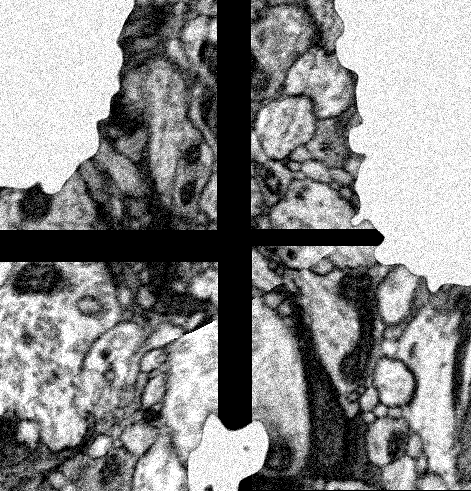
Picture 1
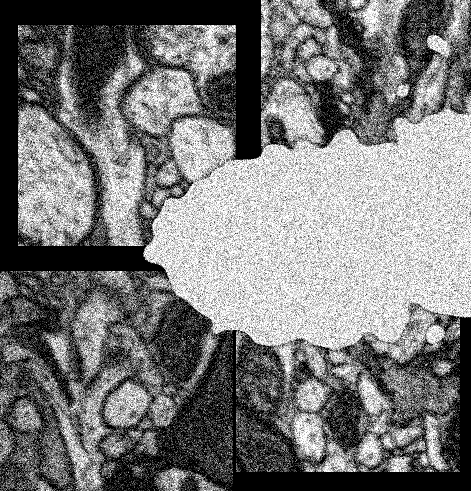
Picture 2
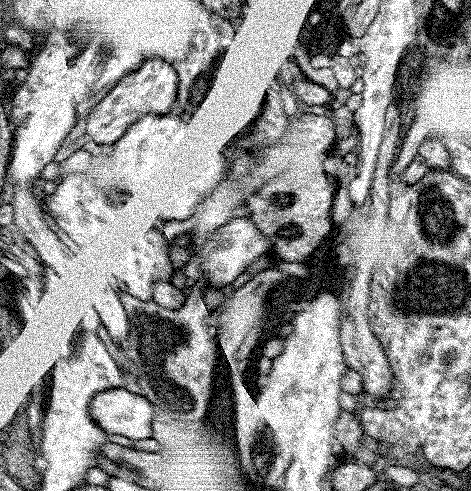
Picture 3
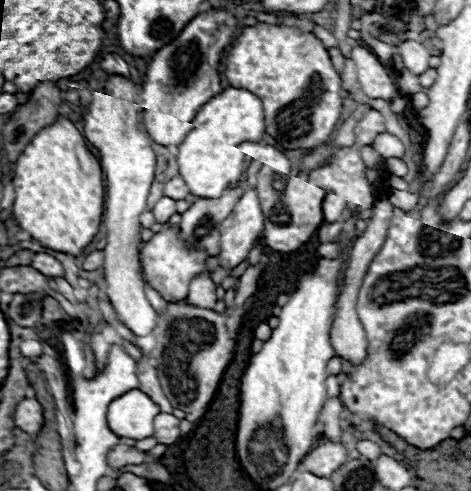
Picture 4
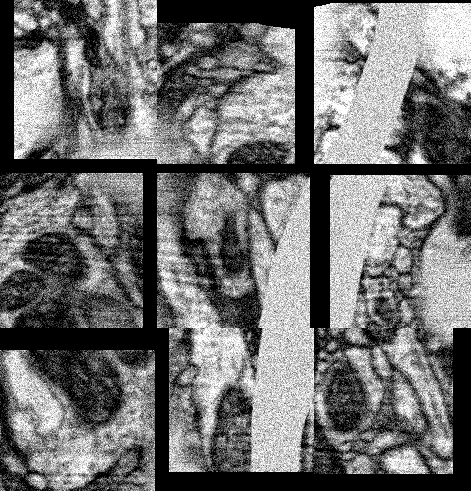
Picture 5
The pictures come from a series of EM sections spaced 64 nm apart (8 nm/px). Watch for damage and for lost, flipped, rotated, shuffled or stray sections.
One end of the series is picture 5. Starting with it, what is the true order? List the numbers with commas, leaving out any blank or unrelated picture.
5, 2, 4, 3, 1

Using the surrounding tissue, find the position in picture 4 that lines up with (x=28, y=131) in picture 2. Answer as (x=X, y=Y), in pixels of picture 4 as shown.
(x=51, y=141)

